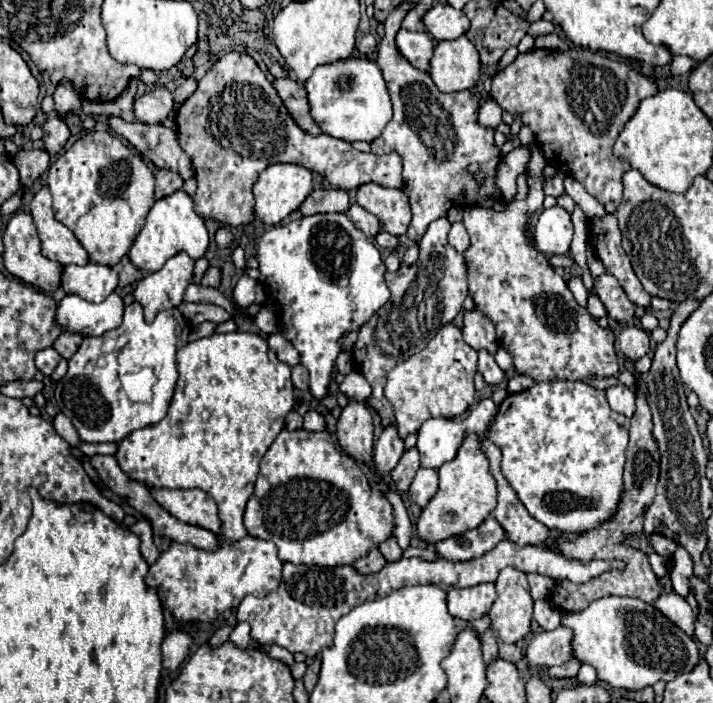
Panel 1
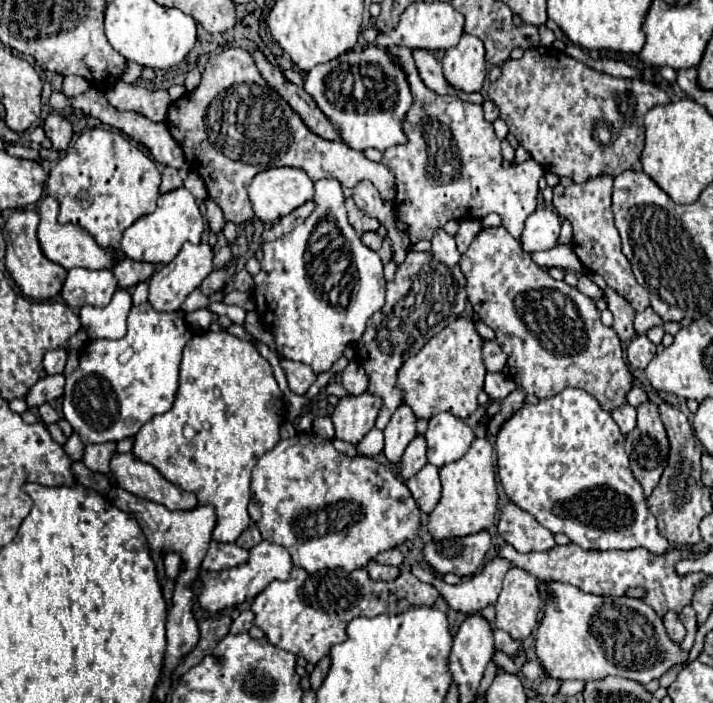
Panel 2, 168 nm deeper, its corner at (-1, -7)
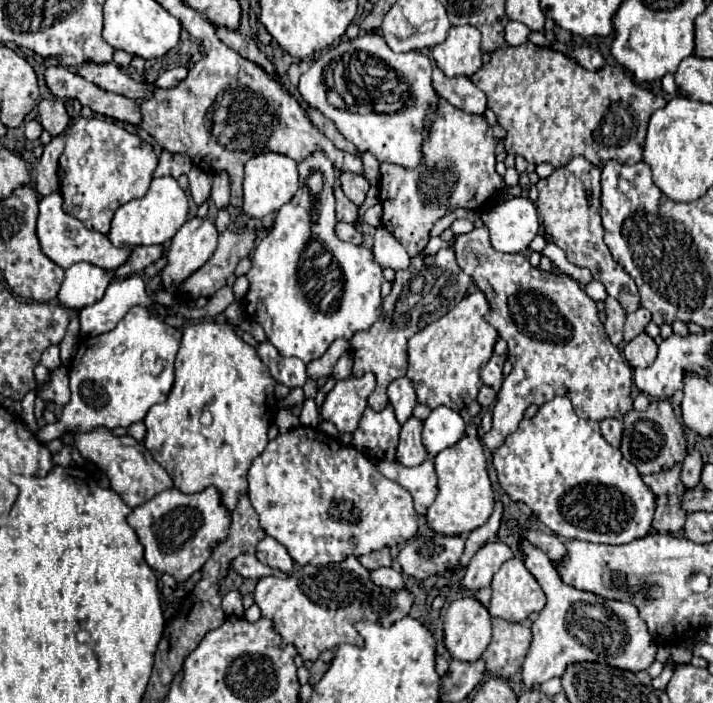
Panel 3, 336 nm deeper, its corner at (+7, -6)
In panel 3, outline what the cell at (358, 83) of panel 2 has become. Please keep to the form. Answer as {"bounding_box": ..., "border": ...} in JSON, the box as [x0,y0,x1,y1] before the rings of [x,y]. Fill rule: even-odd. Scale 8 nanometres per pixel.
{"bounding_box":[299,32,437,168],"border":[[[363,32],[355,40],[339,42],[321,54],[311,68],[299,80],[301,98],[323,112],[335,122],[337,130],[357,148],[357,152],[371,152],[379,162],[393,162],[399,166],[415,168],[421,160],[423,120],[427,110],[435,108],[437,94],[431,86],[431,60],[419,52],[393,52],[385,40],[375,32]],[[333,58],[345,58],[359,72],[359,80],[347,86],[347,92],[355,98],[345,102],[343,108],[335,108],[327,100],[327,86],[323,70]]]}

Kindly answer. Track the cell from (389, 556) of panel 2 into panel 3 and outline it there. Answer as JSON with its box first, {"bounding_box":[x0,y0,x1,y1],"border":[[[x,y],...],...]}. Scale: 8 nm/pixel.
{"bounding_box":[359,548,393,570],"border":[[[383,548],[383,550],[371,552],[371,554],[367,554],[367,556],[361,556],[359,562],[361,562],[367,570],[377,570],[377,568],[381,568],[381,566],[391,566],[393,556],[391,556],[391,550],[389,550],[389,548]]]}

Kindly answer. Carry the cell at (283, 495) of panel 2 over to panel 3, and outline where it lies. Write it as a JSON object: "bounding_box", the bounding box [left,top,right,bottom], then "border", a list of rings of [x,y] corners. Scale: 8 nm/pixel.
{"bounding_box":[247,426,417,566],"border":[[[299,426],[271,440],[263,454],[251,464],[247,482],[247,494],[259,514],[263,532],[281,542],[299,566],[327,566],[343,562],[347,556],[359,558],[385,546],[393,548],[405,544],[417,534],[417,512],[409,492],[397,482],[387,480],[365,454],[341,446],[337,438],[327,436],[319,428]]]}

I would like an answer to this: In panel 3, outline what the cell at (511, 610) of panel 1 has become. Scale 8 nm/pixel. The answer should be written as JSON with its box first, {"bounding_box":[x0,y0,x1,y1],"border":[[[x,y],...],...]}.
{"bounding_box":[489,556,545,624],"border":[[[519,556],[507,560],[491,582],[493,598],[489,604],[489,614],[493,618],[503,618],[511,624],[527,620],[533,612],[545,606],[545,594],[531,572],[525,568]]]}

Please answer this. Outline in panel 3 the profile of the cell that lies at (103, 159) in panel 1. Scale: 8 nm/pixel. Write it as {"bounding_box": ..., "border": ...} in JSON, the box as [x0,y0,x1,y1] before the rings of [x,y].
{"bounding_box":[59,118,157,234],"border":[[[79,118],[59,158],[59,182],[63,210],[81,220],[89,230],[107,234],[111,218],[123,202],[143,198],[157,168],[157,156],[149,144],[105,118]]]}

